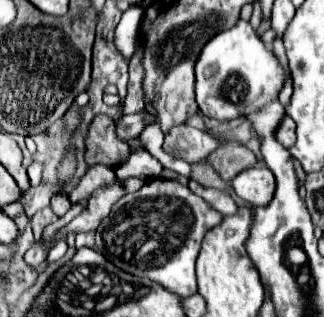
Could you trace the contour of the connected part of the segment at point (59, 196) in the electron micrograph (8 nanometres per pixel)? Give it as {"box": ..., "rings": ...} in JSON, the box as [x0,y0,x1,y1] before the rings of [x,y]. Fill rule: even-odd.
{"box":[51,192,71,216],"rings":[[[57,192],[53,198],[51,198],[51,210],[57,214],[57,216],[63,216],[67,210],[69,210],[71,202],[67,200],[67,194],[65,192]]]}

